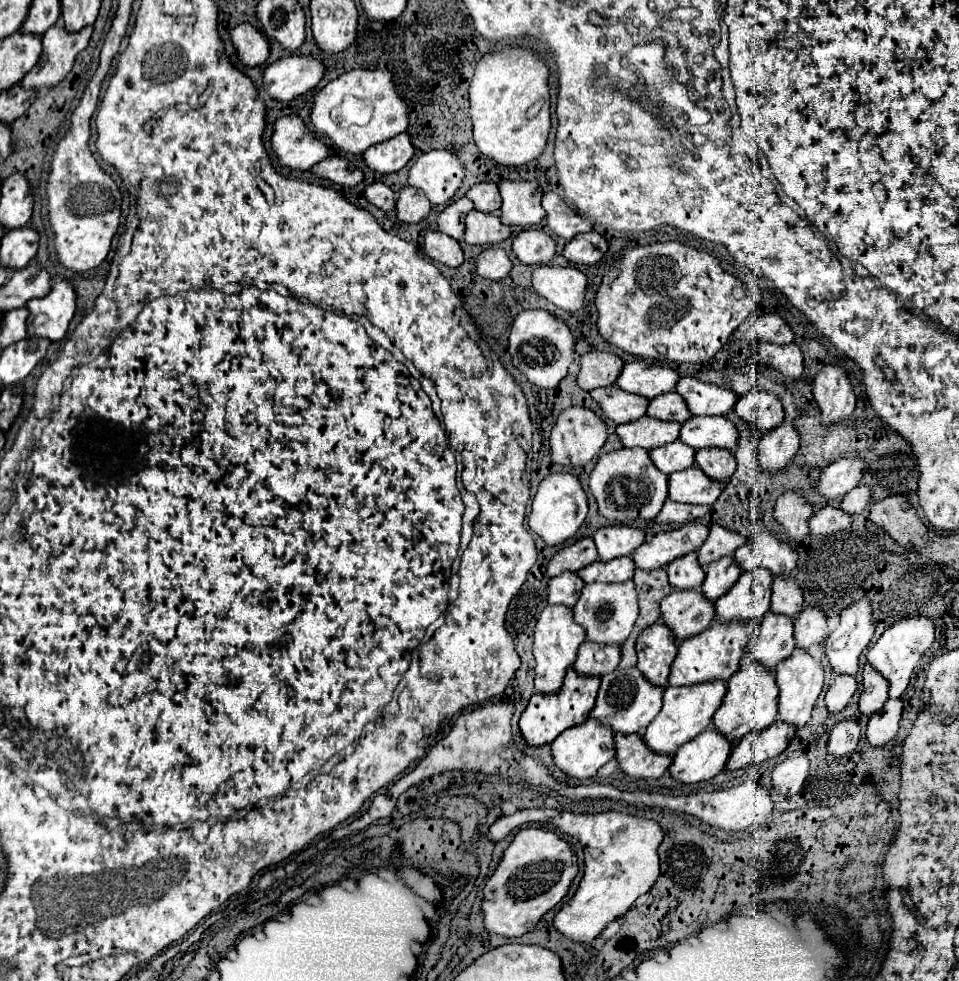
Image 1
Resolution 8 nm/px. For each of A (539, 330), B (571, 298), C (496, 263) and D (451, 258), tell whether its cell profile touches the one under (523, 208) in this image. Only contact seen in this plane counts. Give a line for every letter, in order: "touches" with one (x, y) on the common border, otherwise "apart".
A: apart
B: apart
C: apart
D: apart

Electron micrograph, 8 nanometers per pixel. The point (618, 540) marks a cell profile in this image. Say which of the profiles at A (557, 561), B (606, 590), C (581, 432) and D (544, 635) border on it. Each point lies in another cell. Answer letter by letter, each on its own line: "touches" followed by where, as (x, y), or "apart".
A: touches (596, 547)
B: apart
C: apart
D: apart

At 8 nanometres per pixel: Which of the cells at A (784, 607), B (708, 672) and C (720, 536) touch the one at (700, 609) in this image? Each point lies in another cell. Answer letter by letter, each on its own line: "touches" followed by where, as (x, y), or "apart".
A: apart
B: touches (696, 633)
C: apart

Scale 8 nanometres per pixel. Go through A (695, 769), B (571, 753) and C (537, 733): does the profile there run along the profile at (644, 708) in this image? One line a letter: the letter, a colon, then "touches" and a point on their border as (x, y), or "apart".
A: apart
B: touches (603, 723)
C: touches (596, 696)

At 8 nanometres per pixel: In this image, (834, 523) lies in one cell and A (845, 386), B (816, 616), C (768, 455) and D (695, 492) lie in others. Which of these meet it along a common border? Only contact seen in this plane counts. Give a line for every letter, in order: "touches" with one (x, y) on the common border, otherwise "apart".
A: apart
B: apart
C: apart
D: apart

